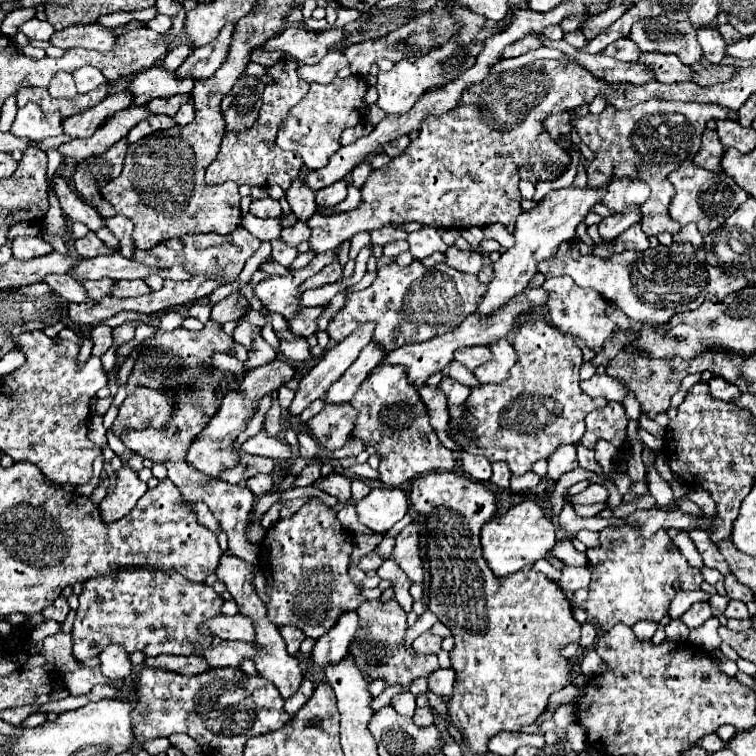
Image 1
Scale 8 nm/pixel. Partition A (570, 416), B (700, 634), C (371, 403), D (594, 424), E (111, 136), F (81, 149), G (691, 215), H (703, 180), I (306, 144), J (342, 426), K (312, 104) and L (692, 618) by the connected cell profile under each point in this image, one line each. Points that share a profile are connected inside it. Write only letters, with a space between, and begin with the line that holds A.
A
B
C
D
E F
G H
I K
J
L

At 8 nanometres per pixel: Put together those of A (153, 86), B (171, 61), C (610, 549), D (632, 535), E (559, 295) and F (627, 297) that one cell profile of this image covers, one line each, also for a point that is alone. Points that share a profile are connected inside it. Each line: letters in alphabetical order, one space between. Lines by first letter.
A
B
C D
E
F

